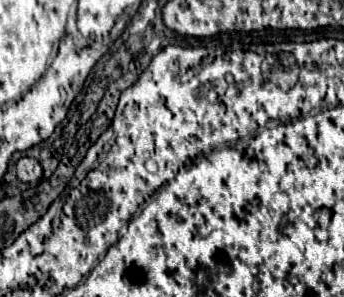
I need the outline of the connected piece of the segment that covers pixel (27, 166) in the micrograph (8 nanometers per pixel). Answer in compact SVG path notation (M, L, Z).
M23 156L17 162L17 178L21 182L39 182L43 178L43 168L41 168L39 160L31 158L31 156Z

